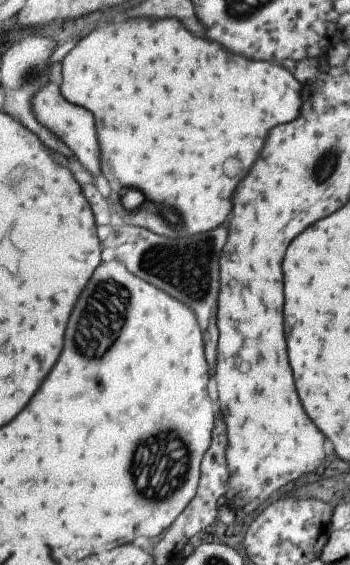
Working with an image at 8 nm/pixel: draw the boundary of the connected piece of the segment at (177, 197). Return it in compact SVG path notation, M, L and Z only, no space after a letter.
M121 20L121 22L109 22L101 26L99 30L93 30L89 36L81 38L79 44L75 44L60 60L61 72L58 74L58 87L61 96L71 104L87 108L93 116L97 116L97 144L101 148L99 152L99 172L105 176L109 186L107 200L111 210L116 212L125 225L133 225L151 231L159 236L169 238L183 238L195 236L199 232L211 230L219 226L227 212L231 210L231 196L235 186L245 178L253 162L259 158L259 152L263 148L267 132L277 126L291 122L299 116L301 106L301 85L287 72L283 66L277 66L273 62L253 62L253 60L241 60L239 56L227 56L227 52L221 52L219 48L213 48L213 44L191 36L177 20Z

